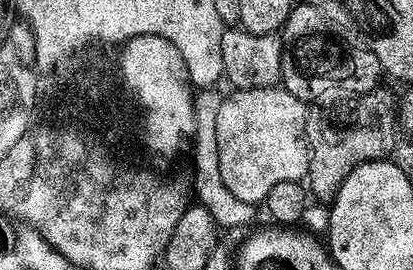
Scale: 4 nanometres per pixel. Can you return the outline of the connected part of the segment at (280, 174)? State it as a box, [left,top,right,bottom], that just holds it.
[217,87,311,203]

